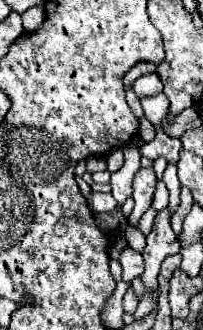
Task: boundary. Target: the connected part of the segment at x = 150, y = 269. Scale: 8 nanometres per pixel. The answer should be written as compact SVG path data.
M164 208L156 214L152 232L146 238L146 248L142 252L144 266L146 266L142 280L144 280L146 288L154 288L158 284L156 276L158 276L162 260L166 256L178 254L178 252L180 252L180 244L178 244L178 238L170 226L170 210Z

